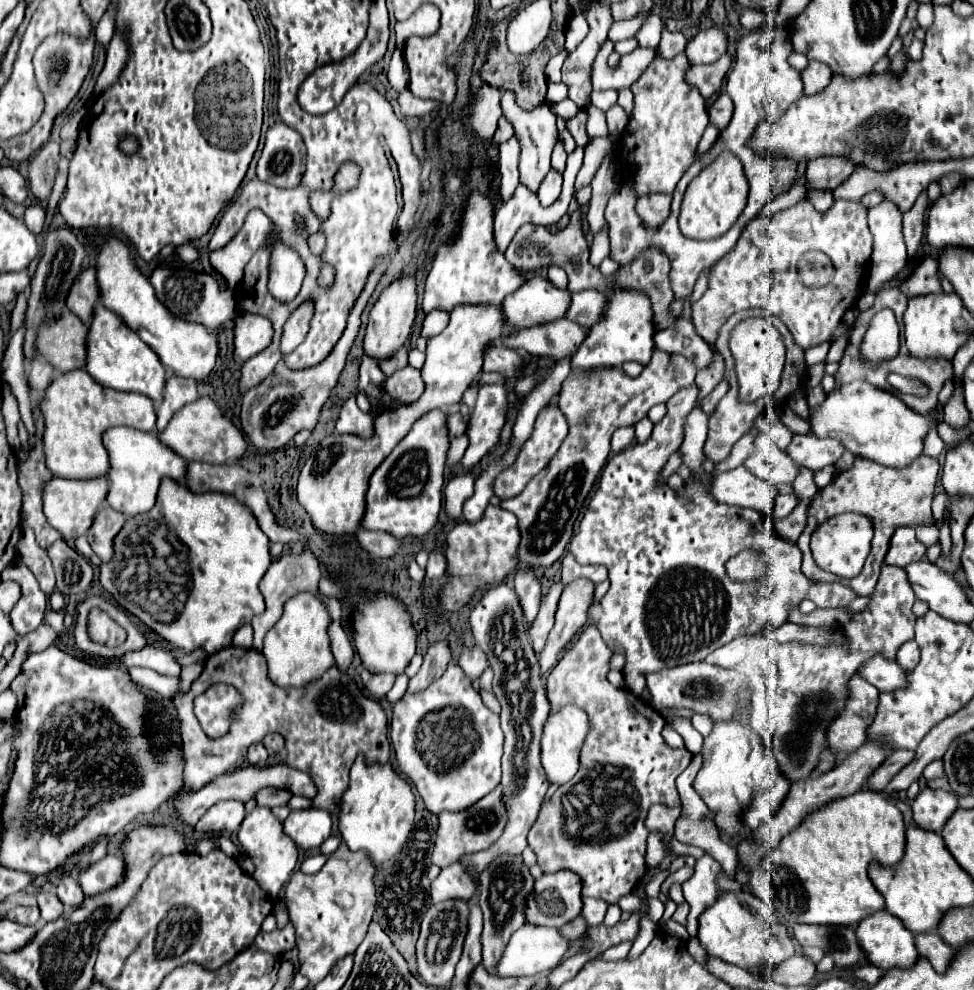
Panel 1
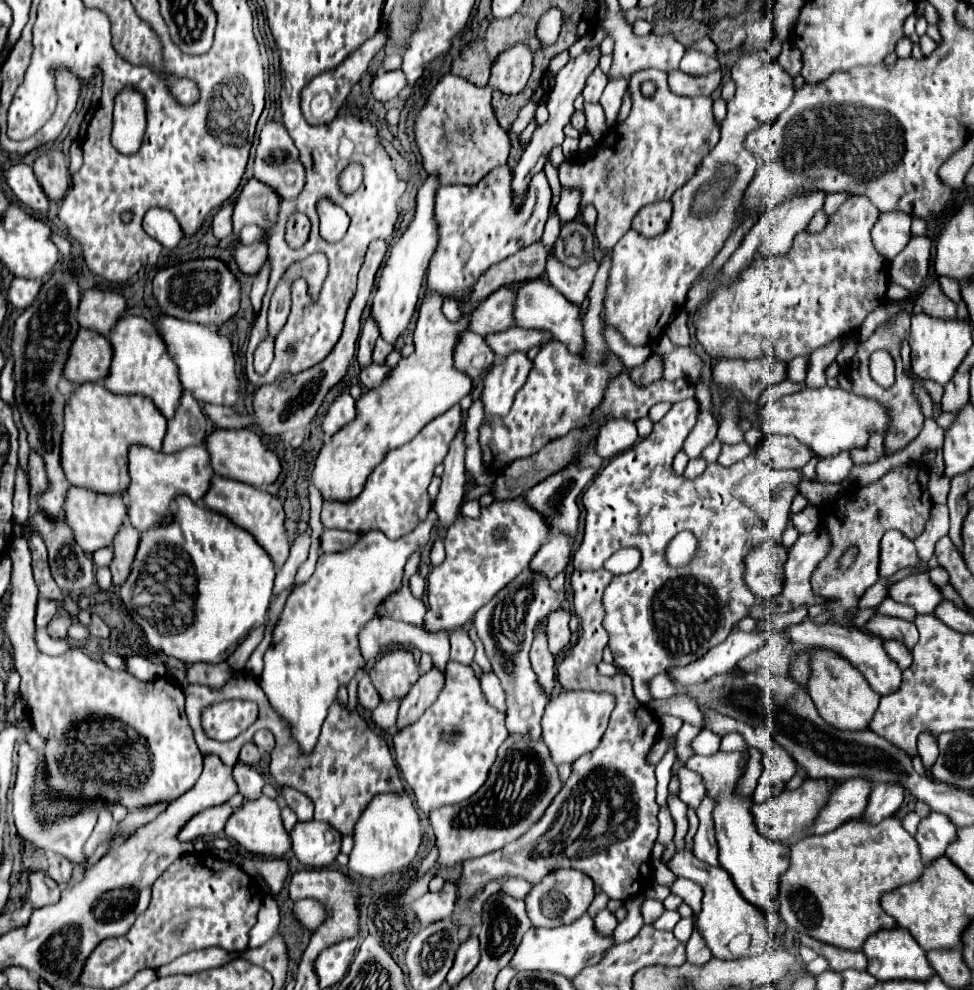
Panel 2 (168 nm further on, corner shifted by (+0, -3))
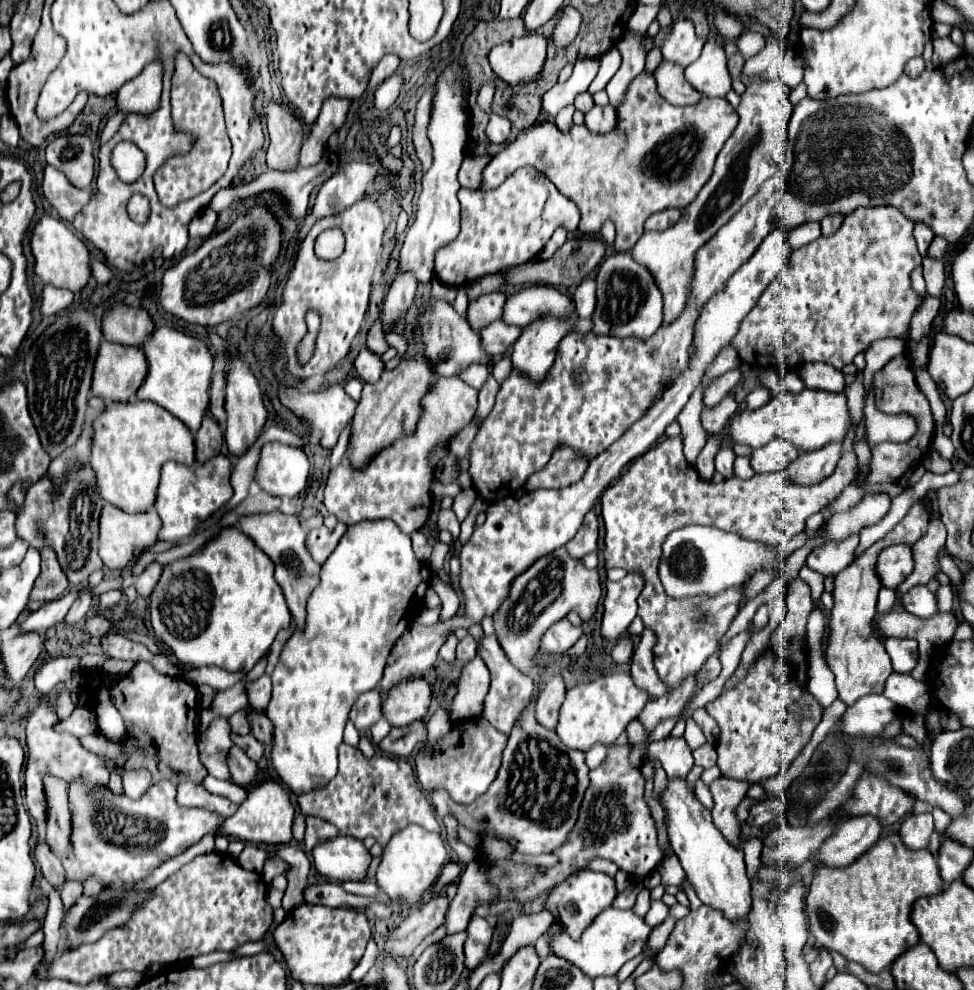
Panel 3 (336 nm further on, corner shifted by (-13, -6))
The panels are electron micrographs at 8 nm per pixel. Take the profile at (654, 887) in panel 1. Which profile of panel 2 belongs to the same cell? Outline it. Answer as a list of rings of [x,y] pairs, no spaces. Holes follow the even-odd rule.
[[[668,807],[660,808],[658,813],[658,821],[659,832],[656,841],[666,846],[666,850],[663,854],[663,860],[664,863],[667,865],[667,863],[675,854],[675,844],[673,842],[675,834],[675,823],[670,815]]]

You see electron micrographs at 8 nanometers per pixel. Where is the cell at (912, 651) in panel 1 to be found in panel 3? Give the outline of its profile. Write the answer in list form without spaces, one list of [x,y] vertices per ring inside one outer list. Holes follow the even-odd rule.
[[[885,639],[885,649],[897,673],[911,673],[917,665],[917,641],[913,639]]]

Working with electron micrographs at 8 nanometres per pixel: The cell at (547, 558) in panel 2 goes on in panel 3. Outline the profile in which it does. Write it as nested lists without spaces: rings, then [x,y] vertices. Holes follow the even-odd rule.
[[[589,511],[585,515],[585,521],[583,521],[581,529],[573,537],[573,541],[569,541],[565,547],[569,549],[569,553],[573,553],[573,557],[581,559],[587,553],[597,549],[597,539],[599,539],[599,521],[597,521],[595,511]]]

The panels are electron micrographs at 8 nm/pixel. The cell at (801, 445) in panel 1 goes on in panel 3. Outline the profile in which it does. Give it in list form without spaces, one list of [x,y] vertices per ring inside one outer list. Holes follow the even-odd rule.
[[[771,441],[761,449],[753,449],[751,467],[755,473],[771,473],[771,471],[787,471],[793,457],[797,457],[799,449],[789,445],[787,441]]]

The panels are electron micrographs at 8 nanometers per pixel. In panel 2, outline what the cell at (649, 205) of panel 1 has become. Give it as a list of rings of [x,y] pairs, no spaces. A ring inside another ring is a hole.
[[[670,200],[648,204],[648,206],[640,208],[638,214],[634,216],[632,230],[636,230],[638,234],[642,234],[646,238],[660,236],[666,232],[670,216],[672,216],[672,202]]]

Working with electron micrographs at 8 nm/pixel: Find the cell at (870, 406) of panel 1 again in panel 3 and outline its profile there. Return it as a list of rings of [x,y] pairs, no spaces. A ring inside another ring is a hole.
[[[803,389],[801,393],[783,391],[771,397],[767,405],[755,411],[743,409],[739,415],[733,415],[733,419],[729,421],[727,435],[733,443],[749,445],[751,449],[763,447],[773,439],[785,439],[801,451],[811,451],[829,445],[829,441],[843,441],[847,425],[849,425],[849,413],[847,413],[847,399],[843,393]]]

